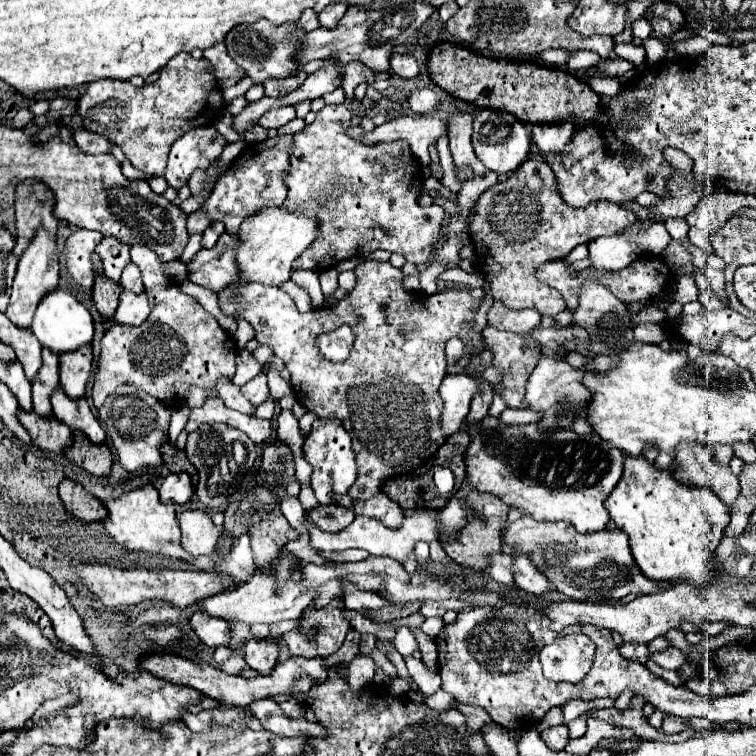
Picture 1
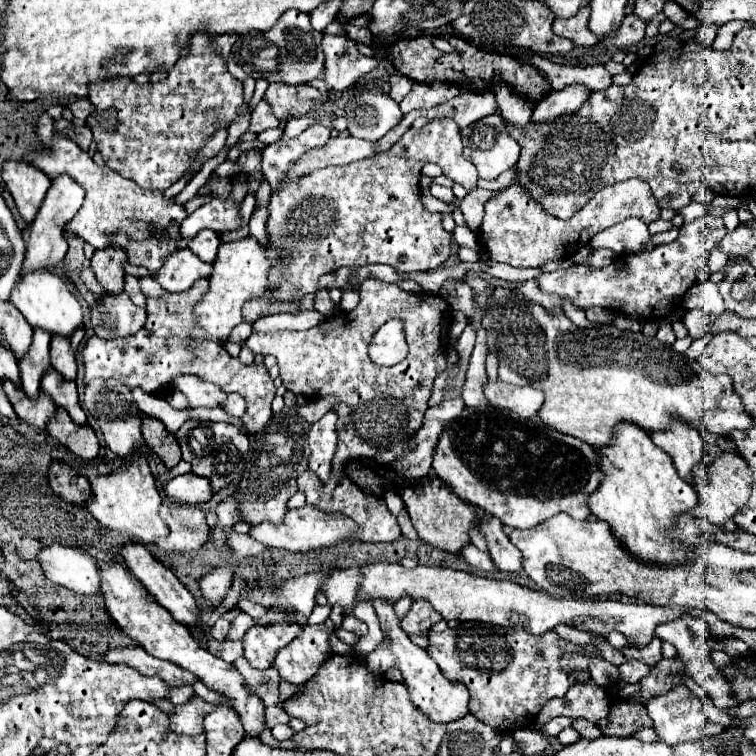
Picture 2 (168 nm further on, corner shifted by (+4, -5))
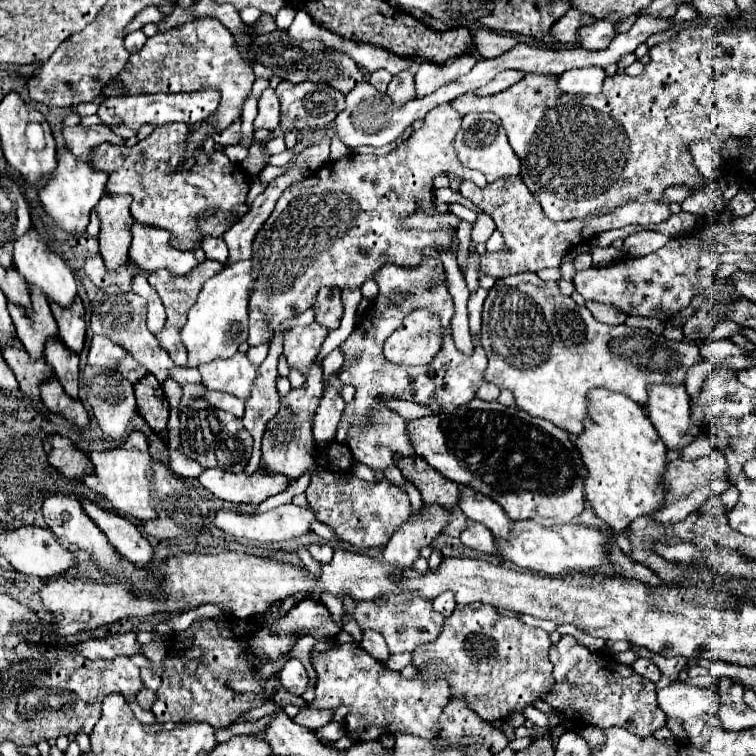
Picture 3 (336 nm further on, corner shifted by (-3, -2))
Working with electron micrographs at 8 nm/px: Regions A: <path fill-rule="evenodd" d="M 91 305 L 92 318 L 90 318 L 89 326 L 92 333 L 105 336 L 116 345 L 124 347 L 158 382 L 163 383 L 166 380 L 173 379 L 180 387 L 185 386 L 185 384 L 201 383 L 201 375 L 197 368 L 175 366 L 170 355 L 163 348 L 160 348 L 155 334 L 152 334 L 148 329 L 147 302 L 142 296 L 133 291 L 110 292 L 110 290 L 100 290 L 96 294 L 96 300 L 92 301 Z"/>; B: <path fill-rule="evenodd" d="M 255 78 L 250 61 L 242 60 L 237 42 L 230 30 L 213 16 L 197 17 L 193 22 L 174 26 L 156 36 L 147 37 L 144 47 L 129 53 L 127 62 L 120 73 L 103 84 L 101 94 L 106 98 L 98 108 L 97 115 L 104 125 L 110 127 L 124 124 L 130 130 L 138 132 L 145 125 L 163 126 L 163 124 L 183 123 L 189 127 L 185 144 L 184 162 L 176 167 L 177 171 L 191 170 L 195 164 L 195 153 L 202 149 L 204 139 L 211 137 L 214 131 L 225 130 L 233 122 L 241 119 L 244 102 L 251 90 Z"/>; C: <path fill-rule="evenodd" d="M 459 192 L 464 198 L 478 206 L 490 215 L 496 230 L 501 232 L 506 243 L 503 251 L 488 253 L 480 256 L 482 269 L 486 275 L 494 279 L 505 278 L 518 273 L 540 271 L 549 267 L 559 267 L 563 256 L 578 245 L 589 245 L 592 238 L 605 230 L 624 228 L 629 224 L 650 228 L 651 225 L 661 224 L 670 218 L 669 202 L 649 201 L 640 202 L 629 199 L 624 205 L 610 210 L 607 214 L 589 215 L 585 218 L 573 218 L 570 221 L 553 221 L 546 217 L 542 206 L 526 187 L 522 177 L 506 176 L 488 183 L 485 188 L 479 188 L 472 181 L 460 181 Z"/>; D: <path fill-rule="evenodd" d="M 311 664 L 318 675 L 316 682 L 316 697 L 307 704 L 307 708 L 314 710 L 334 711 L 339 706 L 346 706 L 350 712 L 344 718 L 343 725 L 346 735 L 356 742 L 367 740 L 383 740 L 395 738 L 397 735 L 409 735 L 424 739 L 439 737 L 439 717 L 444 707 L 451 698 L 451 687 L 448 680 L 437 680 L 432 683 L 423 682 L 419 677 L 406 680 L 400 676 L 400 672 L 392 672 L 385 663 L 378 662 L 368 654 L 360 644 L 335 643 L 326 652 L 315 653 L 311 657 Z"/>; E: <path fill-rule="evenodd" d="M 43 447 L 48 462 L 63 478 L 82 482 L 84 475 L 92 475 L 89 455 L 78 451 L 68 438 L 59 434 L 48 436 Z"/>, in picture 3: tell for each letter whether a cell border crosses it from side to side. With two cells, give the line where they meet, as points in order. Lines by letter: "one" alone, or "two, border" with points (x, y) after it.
A: one
B: two, border (106, 98), (125, 94), (215, 89), (219, 93), (216, 107), (195, 126), (189, 127)
C: one
D: one
E: one

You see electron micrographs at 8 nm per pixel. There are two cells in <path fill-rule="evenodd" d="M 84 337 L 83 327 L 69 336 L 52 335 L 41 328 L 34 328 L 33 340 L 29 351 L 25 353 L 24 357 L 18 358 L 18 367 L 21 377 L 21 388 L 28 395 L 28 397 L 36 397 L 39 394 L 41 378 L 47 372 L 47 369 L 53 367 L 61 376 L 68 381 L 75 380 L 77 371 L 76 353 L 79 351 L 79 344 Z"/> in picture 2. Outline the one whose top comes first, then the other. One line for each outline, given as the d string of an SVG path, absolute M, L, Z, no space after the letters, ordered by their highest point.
M83 327L69 336L52 335L50 344L51 367L61 373L61 376L68 381L75 380L77 371L76 353L79 351L79 344L84 337Z
M34 328L33 340L29 351L24 357L18 358L18 367L21 377L21 388L28 397L39 394L41 378L51 367L50 344L52 334L41 328Z

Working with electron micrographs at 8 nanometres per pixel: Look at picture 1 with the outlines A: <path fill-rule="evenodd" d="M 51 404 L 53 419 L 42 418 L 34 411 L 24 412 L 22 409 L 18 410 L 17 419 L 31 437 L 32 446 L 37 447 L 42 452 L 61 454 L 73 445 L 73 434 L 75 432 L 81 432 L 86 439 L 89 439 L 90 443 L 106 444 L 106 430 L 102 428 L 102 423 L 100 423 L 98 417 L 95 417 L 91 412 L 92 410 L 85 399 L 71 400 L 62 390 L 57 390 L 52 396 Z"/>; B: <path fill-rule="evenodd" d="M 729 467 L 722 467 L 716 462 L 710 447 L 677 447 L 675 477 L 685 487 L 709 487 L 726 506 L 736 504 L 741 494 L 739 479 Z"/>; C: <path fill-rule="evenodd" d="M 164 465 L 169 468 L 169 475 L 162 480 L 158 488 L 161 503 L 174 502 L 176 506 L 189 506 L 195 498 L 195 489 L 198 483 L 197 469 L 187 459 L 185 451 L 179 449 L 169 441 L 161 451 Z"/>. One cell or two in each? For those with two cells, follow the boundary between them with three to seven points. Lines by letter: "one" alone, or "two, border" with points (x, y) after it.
A: two, border (54, 418), (64, 423), (73, 433)
B: one
C: two, border (172, 473), (186, 473), (190, 477), (191, 486), (194, 489)

